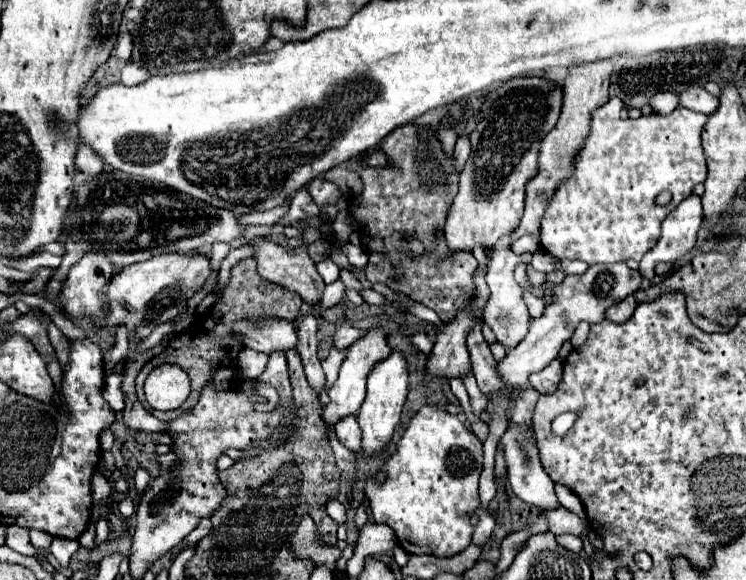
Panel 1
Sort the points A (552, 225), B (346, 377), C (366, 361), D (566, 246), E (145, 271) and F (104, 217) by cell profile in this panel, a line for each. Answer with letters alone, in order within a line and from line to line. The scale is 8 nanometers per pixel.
A D
B C
E
F

